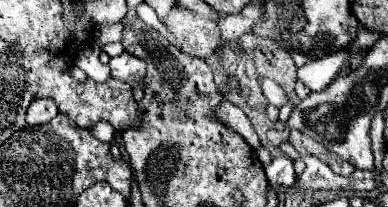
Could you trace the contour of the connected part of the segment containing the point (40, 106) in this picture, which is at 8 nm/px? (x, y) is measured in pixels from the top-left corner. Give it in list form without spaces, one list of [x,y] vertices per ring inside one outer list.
[[[34,99],[28,107],[28,113],[26,113],[26,123],[28,125],[42,125],[42,123],[48,123],[56,117],[58,113],[58,107],[52,99]]]

